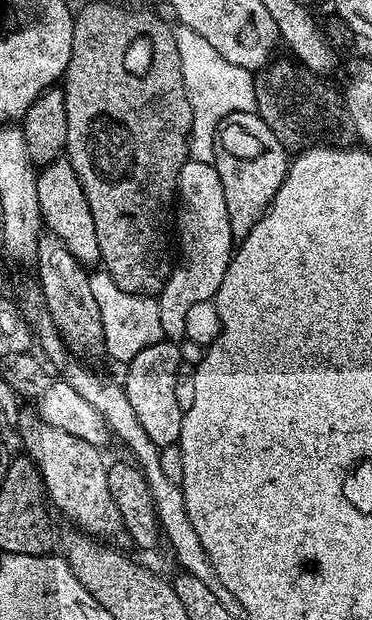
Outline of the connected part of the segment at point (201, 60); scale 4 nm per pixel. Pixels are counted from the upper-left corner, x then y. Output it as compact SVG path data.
M176 24L173 32L189 107L193 111L189 157L193 161L212 163L215 159L215 132L220 123L230 113L249 113L254 110L255 78L252 70L229 63L229 59L213 51L213 47L209 47L209 43L189 27Z

